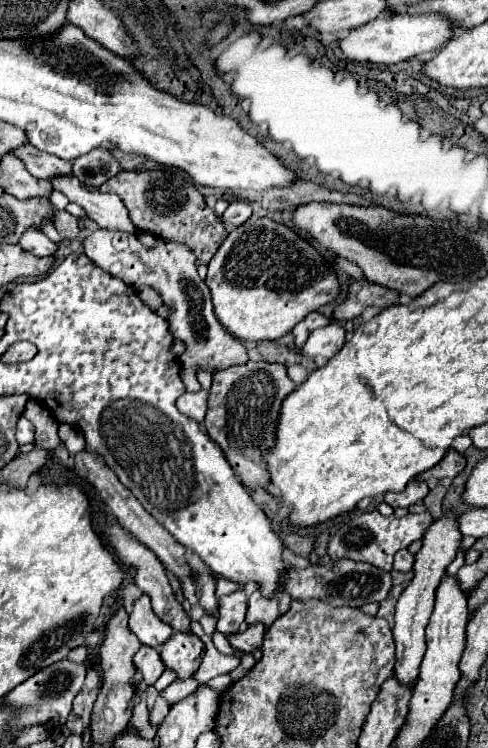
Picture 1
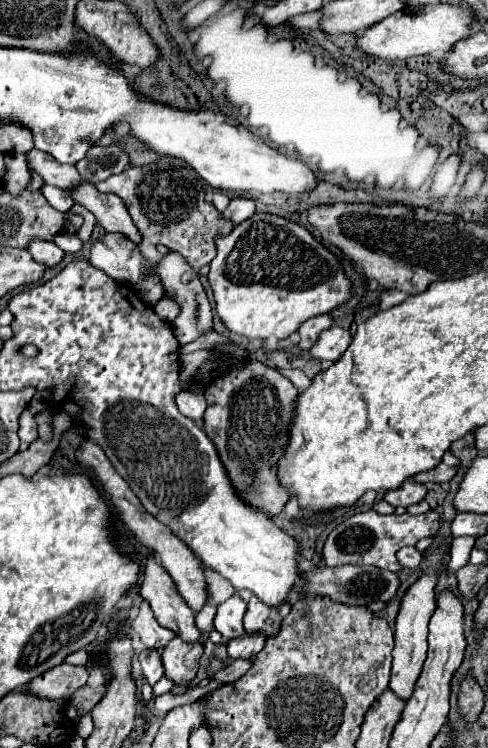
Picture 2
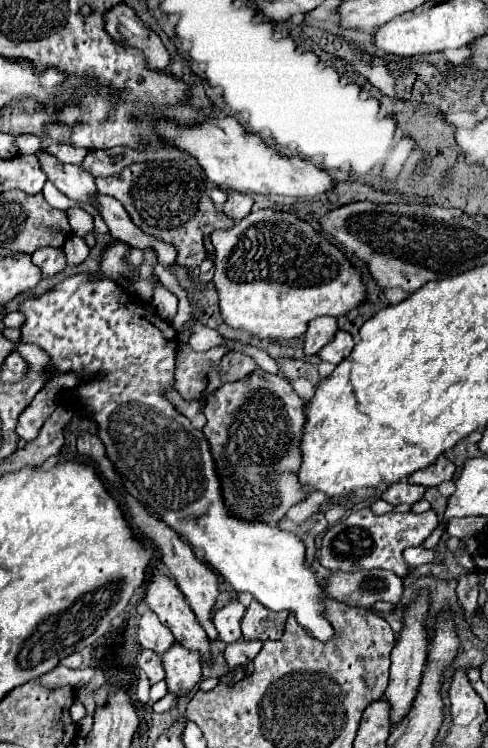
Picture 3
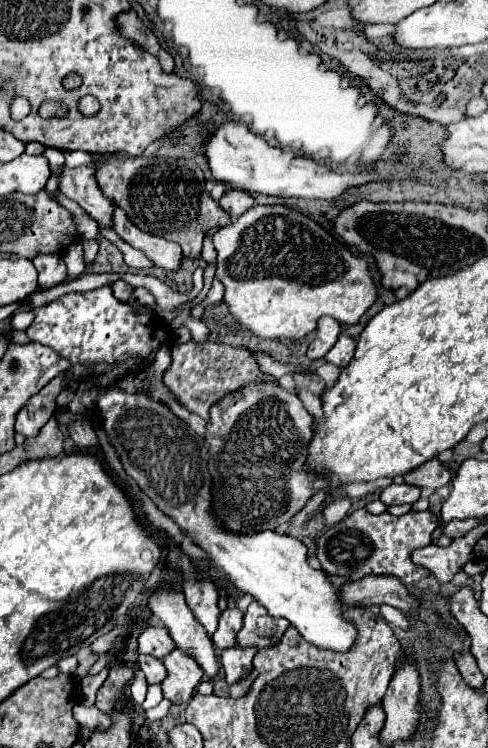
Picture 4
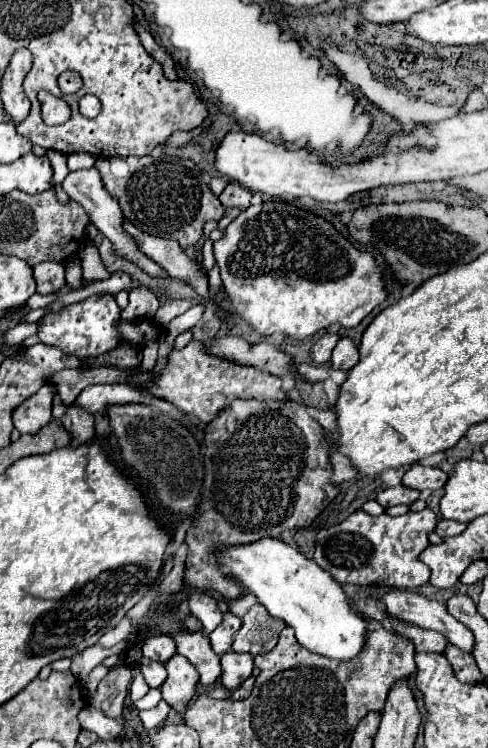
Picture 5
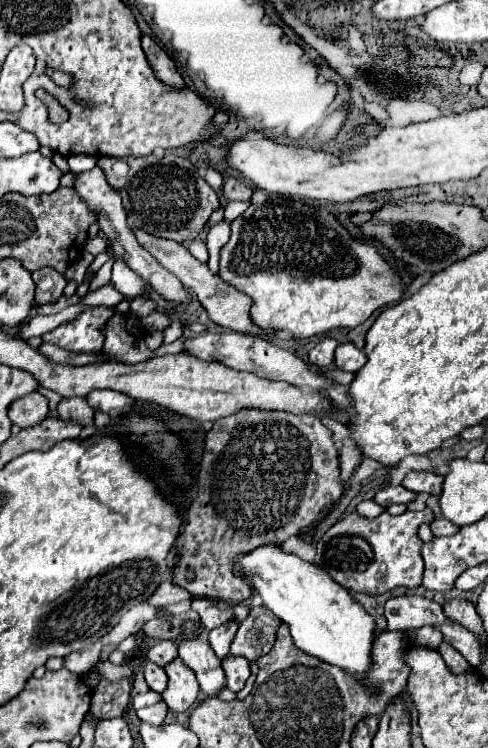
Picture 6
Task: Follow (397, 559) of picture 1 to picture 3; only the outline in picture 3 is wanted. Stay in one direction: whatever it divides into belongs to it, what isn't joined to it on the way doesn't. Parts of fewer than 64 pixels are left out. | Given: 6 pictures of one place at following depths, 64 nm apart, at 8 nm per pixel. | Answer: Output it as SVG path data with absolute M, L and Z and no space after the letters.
M406 548L406 550L404 550L404 560L408 562L410 568L418 568L418 566L422 566L422 564L426 564L426 562L434 562L434 560L438 560L438 558L440 558L440 556L438 556L436 552L424 550L424 548Z

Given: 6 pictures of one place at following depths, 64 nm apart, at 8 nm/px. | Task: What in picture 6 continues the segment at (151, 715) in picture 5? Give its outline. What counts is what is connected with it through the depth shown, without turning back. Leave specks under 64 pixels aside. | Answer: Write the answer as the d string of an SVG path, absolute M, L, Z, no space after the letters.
M160 700L156 706L142 708L142 710L138 710L136 714L138 714L138 718L140 718L142 722L148 722L148 724L152 724L152 726L158 726L158 724L164 722L164 718L166 718L166 714L168 714L168 708L166 708L166 704Z

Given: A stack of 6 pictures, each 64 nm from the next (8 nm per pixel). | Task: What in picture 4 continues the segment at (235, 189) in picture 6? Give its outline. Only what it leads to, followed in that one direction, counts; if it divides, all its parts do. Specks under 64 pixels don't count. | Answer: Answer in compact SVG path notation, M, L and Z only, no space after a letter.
M226 190L226 194L220 198L220 206L224 212L228 212L232 218L242 216L246 210L250 210L254 204L254 198L248 192L242 190Z

